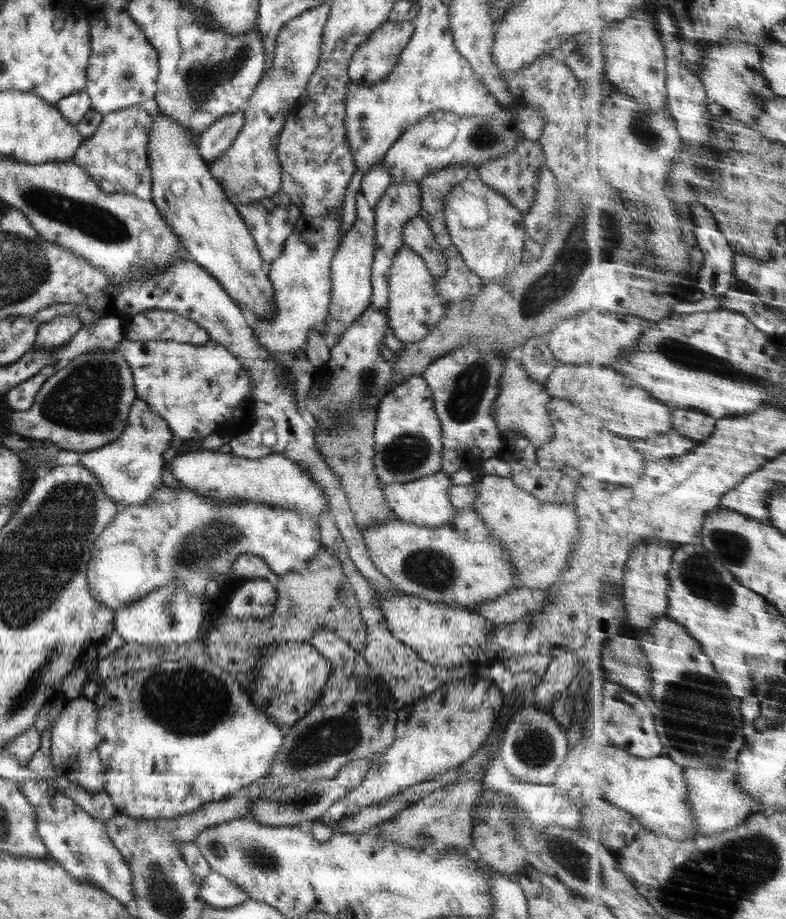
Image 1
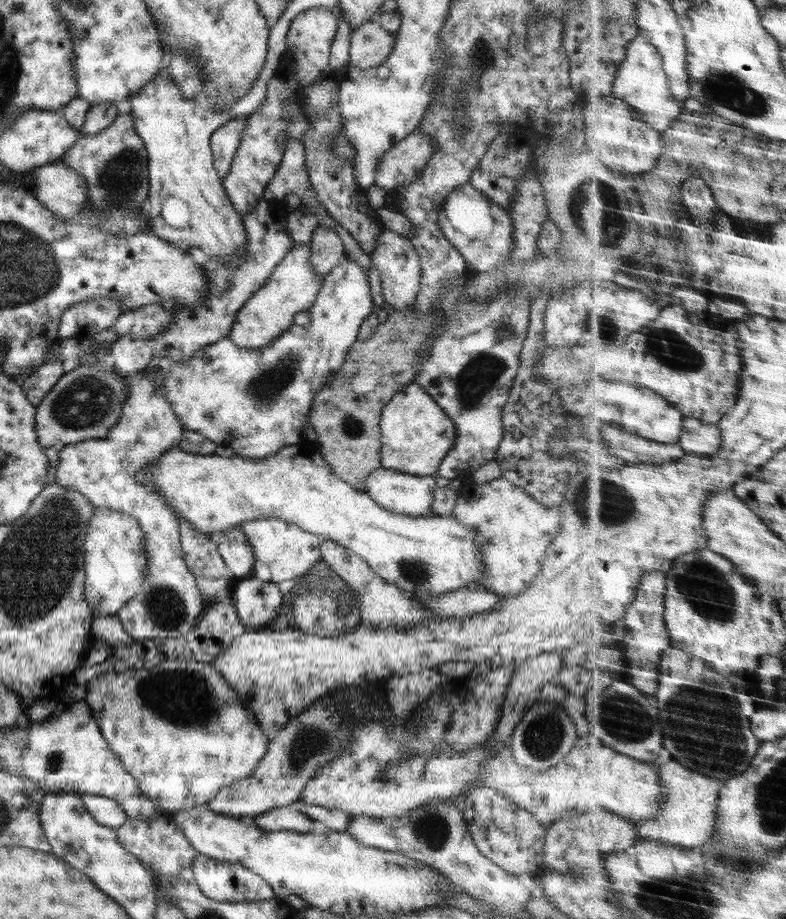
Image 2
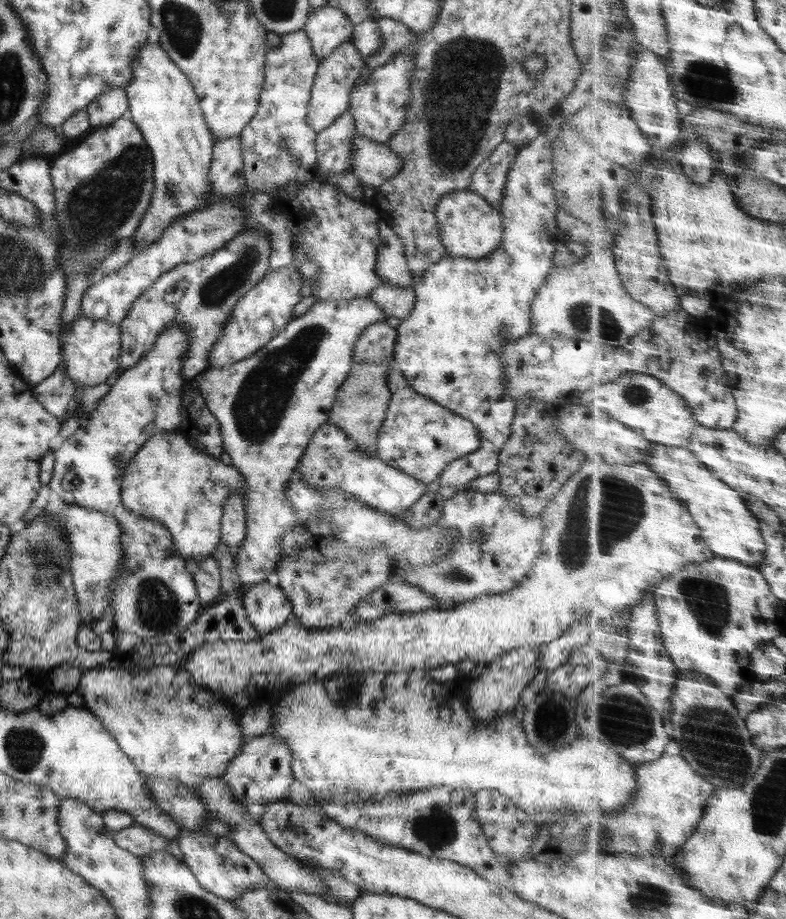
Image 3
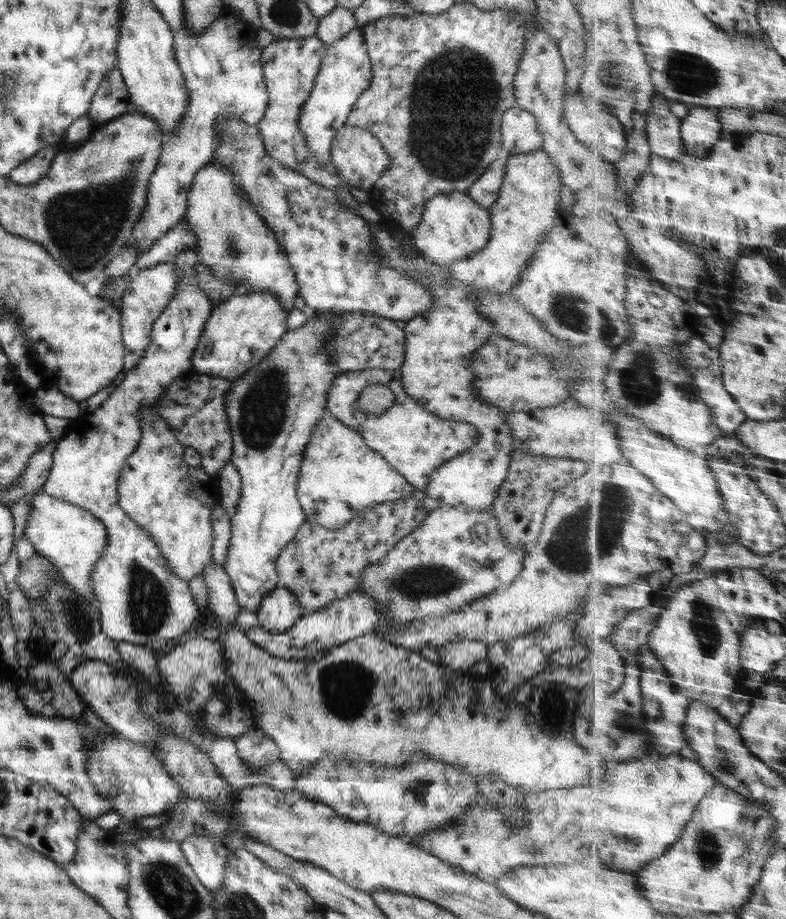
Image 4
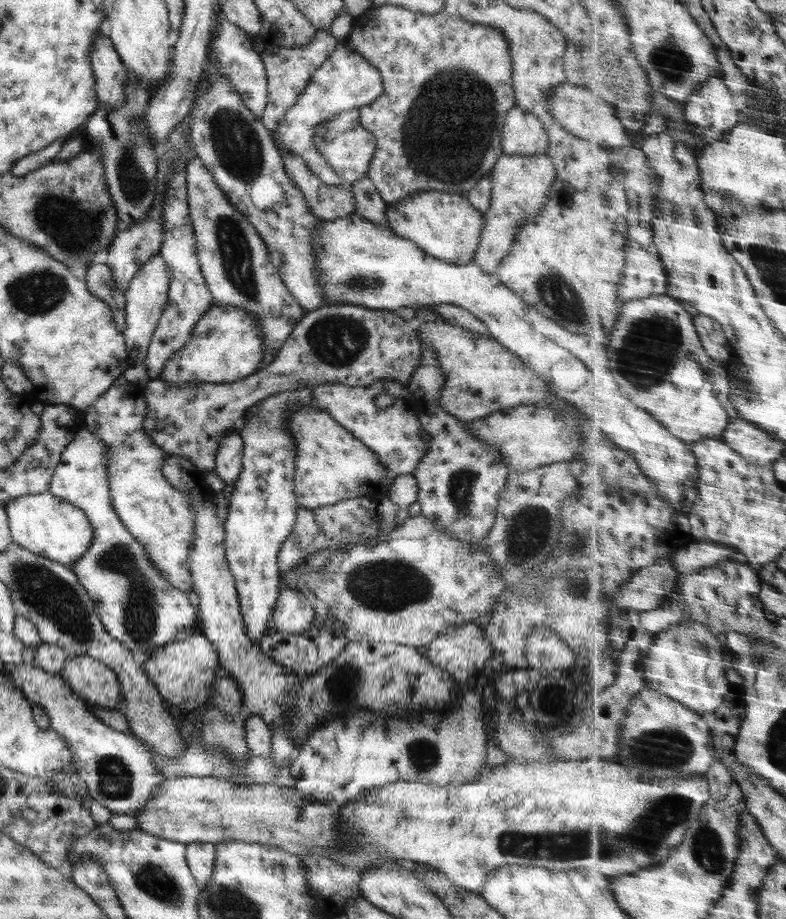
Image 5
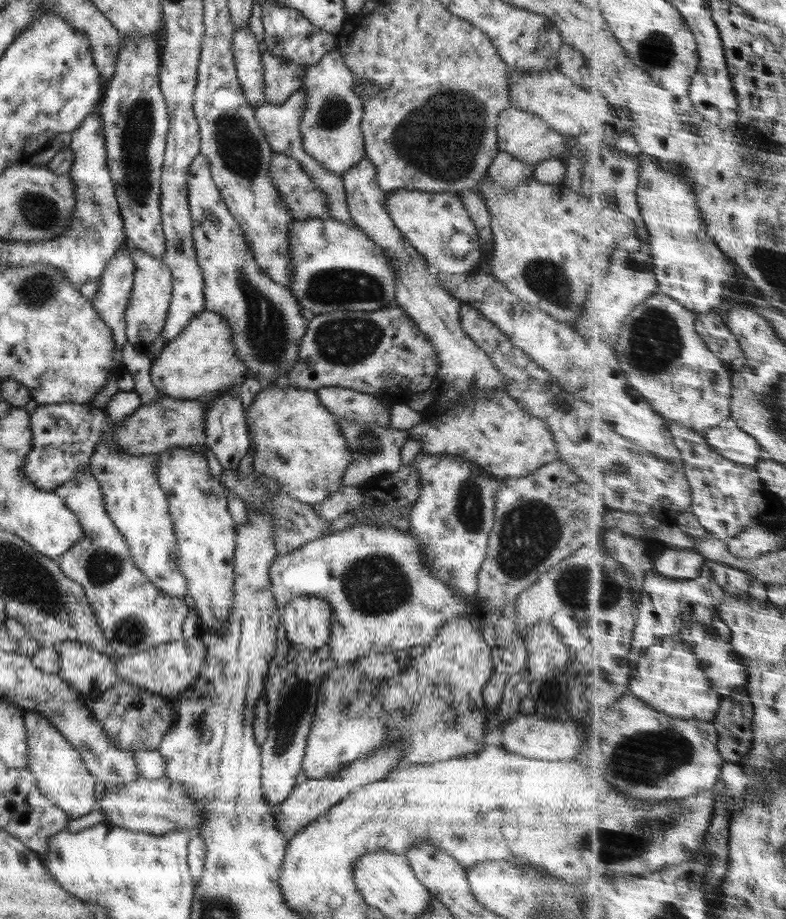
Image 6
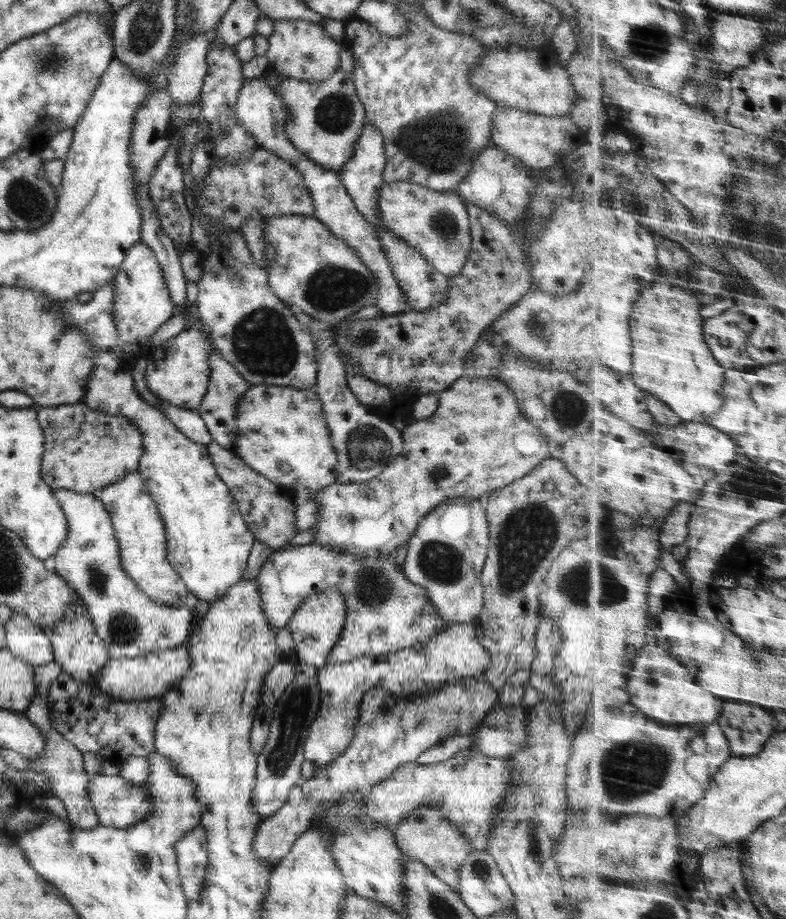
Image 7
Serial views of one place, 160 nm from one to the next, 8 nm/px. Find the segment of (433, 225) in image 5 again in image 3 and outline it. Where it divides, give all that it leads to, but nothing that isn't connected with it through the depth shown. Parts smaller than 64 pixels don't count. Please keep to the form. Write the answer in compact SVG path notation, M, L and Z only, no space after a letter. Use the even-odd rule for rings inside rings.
M458 190L443 195L436 204L433 212L436 220L439 242L443 245L447 255L468 259L487 258L496 248L502 239L502 223L500 222L498 209L493 208L485 202L478 194L469 190ZM459 208L461 212L469 210L481 210L475 222L469 222L465 212L459 220Z

